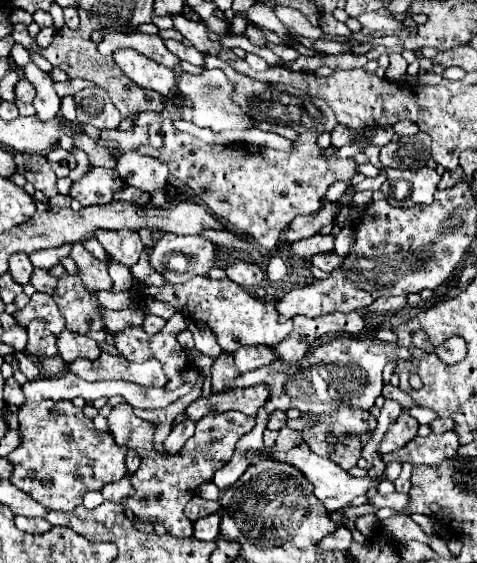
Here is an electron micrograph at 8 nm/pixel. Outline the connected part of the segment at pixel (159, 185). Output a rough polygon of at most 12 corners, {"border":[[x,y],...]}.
{"border":[[128,152],[116,172],[128,186],[166,204],[166,164]]}

